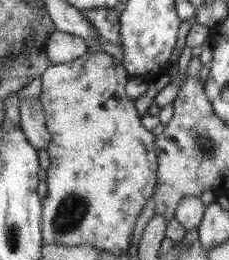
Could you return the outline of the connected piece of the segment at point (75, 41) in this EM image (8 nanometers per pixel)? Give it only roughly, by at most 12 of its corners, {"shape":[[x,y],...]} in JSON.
{"shape":[[53,31],[47,57],[53,65],[89,51],[82,37]]}

